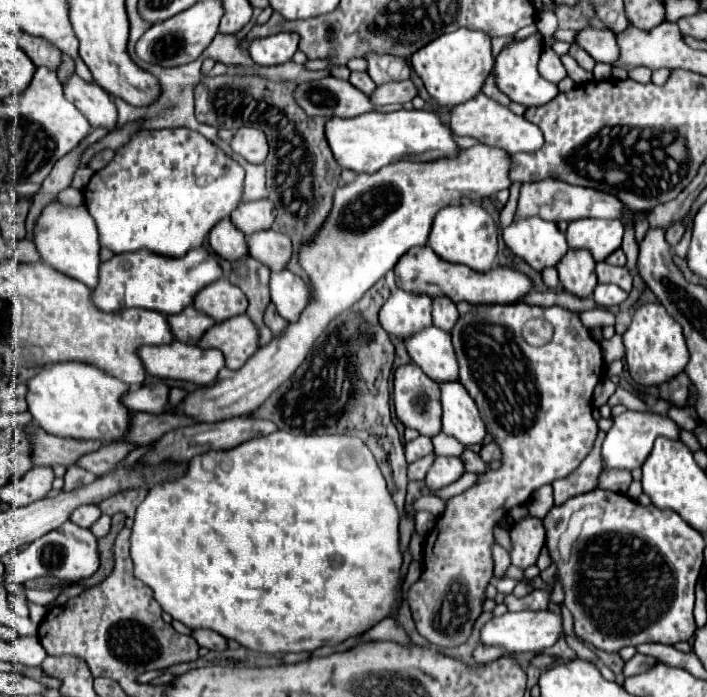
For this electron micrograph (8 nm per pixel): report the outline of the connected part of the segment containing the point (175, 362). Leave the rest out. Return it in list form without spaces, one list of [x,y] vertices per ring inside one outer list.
[[[174,342],[168,346],[146,346],[138,350],[138,356],[142,356],[142,362],[146,364],[148,374],[154,374],[158,378],[170,378],[170,380],[186,380],[198,386],[212,384],[218,372],[224,368],[224,356],[220,350],[214,350],[214,348],[202,350],[200,346],[186,346],[182,342]]]

